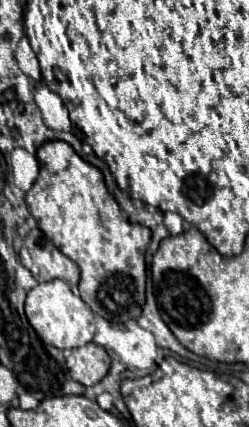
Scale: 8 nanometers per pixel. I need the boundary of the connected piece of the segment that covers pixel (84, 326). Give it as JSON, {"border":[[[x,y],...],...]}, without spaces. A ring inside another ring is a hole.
{"border":[[[63,280],[41,282],[33,290],[29,290],[25,300],[25,314],[29,324],[35,328],[39,338],[45,345],[55,348],[79,348],[93,340],[95,324],[93,324],[93,310],[71,292],[71,286]]]}

